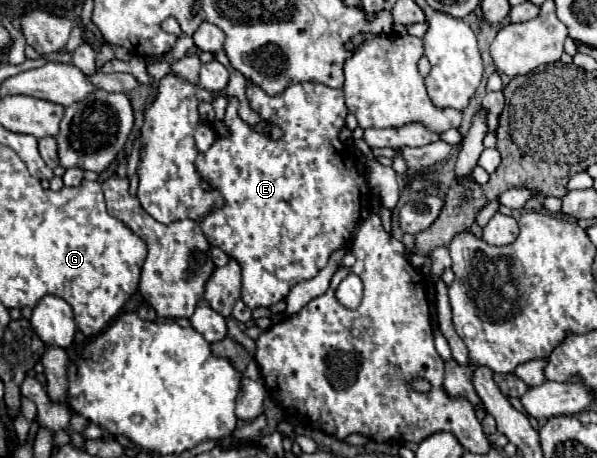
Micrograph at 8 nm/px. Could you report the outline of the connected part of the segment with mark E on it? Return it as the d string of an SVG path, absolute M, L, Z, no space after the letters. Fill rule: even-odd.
M247 82L247 92L245 92L245 94L247 94L247 98L249 98L251 108L253 108L255 112L259 112L261 120L271 122L271 124L275 124L275 126L281 126L283 138L281 138L281 140L273 140L269 134L263 134L263 132L253 130L253 128L251 128L247 122L243 122L243 120L239 118L239 114L237 114L239 100L237 100L237 98L229 98L229 106L227 106L225 120L223 120L223 124L227 126L229 134L227 134L227 136L219 136L219 138L211 144L211 148L209 148L207 152L199 154L197 160L195 160L195 168L197 168L199 176L201 176L203 180L207 180L207 184L211 186L211 190L217 190L217 192L223 196L223 200L225 200L225 204L223 204L221 208L213 208L207 216L203 216L203 218L199 220L199 226L201 226L201 230L203 230L203 234L207 236L207 240L209 240L211 246L221 248L229 258L233 258L233 260L239 262L241 272L243 272L241 300L253 310L253 308L259 308L259 306L267 306L267 308L269 308L269 306L273 306L273 304L285 300L287 294L291 292L291 288L293 288L295 284L299 284L299 282L303 282L303 280L311 280L311 278L327 264L329 256L331 256L335 250L339 250L341 246L345 246L347 240L353 240L353 238L355 238L355 232L359 230L359 226L363 224L363 220L371 214L371 190L369 190L369 184L367 184L365 174L361 172L361 164L359 164L359 160L357 160L355 150L339 140L339 132L345 128L345 118L347 118L347 114L349 114L349 112L347 112L347 106L345 106L345 100L343 100L343 90L341 90L341 88L327 88L325 84L301 82L301 84L291 84L291 86L287 86L287 88L285 88L281 94L277 94L277 96L269 96L269 94L263 92L257 84Z

